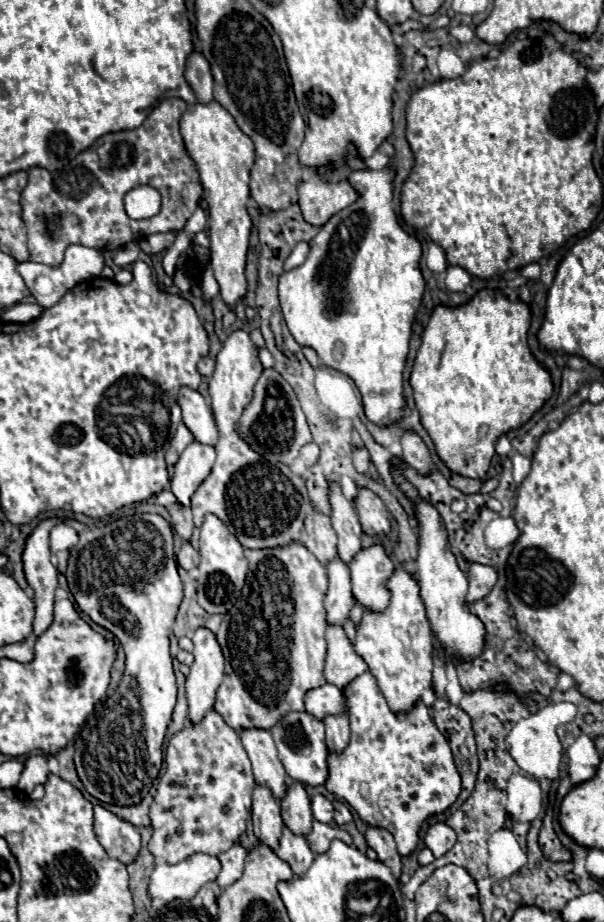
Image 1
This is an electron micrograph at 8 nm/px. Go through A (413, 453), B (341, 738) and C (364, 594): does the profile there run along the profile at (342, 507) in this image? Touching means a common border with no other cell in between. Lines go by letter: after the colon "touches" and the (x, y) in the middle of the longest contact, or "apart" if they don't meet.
A: apart
B: apart
C: touches (354, 555)

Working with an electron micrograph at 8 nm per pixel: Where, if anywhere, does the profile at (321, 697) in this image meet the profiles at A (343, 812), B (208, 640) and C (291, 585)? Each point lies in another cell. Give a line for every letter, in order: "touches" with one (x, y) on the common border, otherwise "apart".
A: apart
B: apart
C: touches (307, 691)

